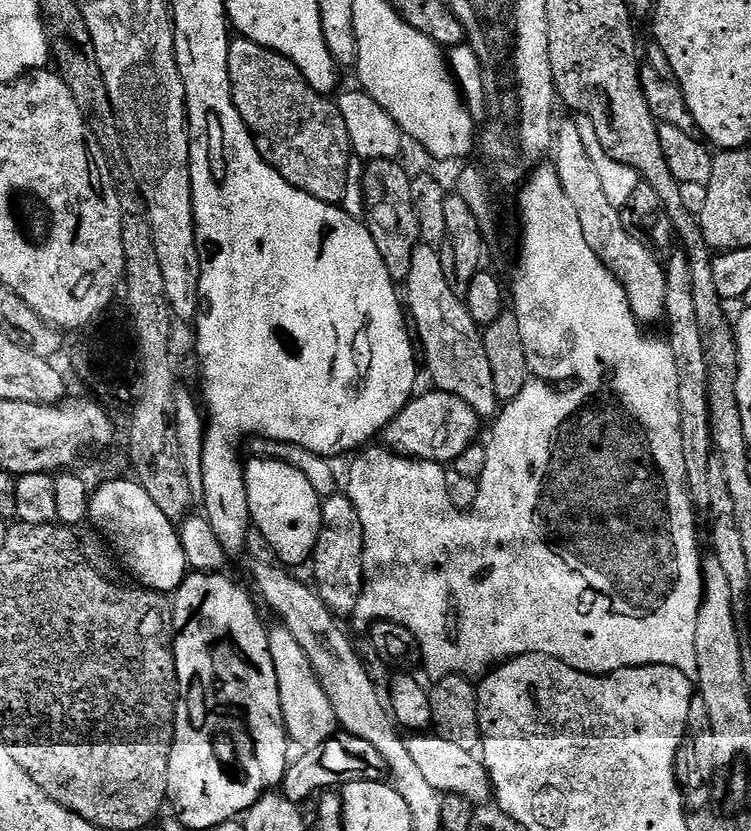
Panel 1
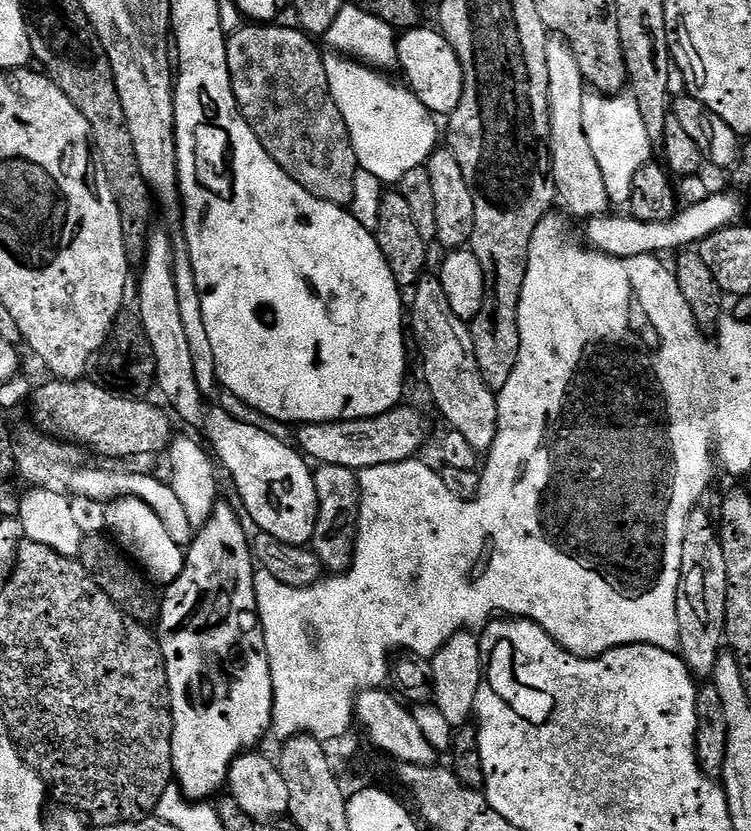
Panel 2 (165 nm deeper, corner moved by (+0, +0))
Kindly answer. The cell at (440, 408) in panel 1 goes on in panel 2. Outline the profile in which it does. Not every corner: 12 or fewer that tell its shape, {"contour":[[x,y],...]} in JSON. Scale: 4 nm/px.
{"contour":[[397,406],[361,420],[305,424],[317,465],[353,470],[413,459],[424,416]]}

